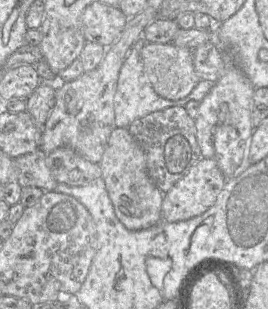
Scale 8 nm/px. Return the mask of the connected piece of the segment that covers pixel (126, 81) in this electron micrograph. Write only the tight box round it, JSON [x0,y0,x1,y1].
[114,38,215,128]

